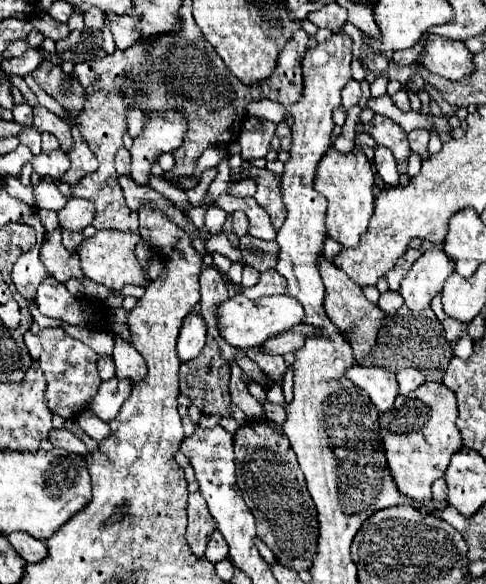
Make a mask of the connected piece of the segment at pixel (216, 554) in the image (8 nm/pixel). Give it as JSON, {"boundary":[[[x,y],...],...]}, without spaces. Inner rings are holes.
{"boundary":[[[213,531],[211,533],[211,539],[207,543],[207,551],[205,551],[205,557],[211,561],[211,563],[217,563],[221,559],[225,559],[229,553],[227,553],[227,543],[223,539],[223,535],[219,531]]]}

